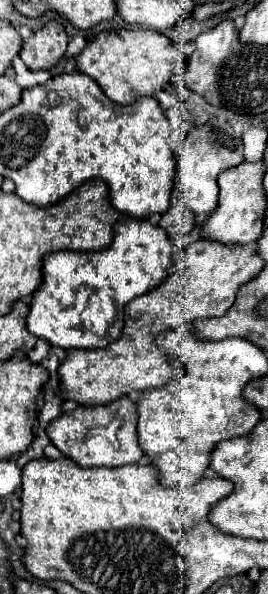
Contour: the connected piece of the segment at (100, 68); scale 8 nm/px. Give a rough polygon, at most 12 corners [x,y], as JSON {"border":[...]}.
{"border":[[152,30],[96,34],[74,58],[112,102],[162,90],[182,52]]}

